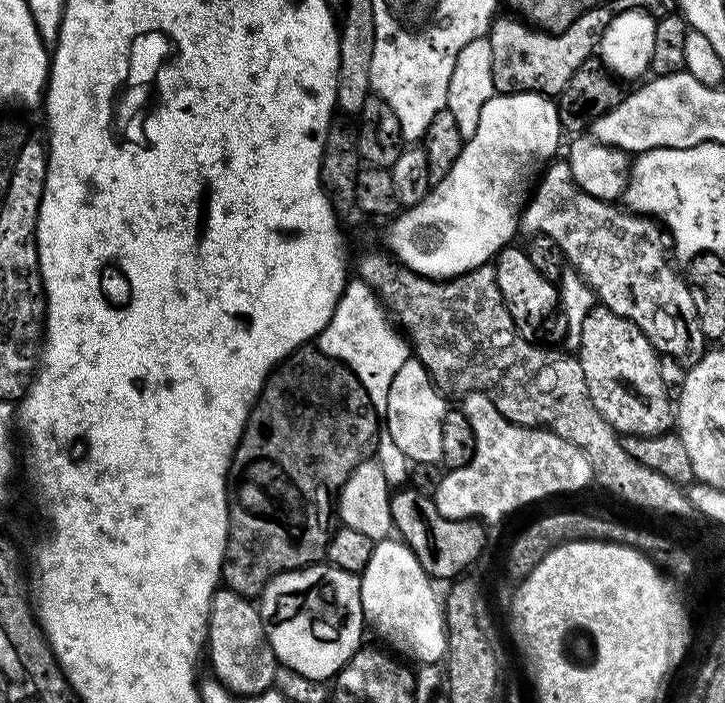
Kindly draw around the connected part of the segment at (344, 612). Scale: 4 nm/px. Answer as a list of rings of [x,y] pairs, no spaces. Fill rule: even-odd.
[[[317,562],[273,575],[269,580],[272,581],[264,592],[268,604],[261,603],[259,610],[265,636],[273,641],[284,639],[284,649],[278,652],[283,667],[285,664],[293,668],[308,680],[328,680],[336,671],[339,673],[357,655],[360,635],[366,629],[360,597],[361,577],[333,568],[327,562]]]

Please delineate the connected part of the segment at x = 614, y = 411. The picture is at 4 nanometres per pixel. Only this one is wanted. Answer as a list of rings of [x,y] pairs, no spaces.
[[[603,306],[593,307],[582,322],[578,359],[594,406],[617,433],[658,437],[674,424],[674,400],[662,382],[661,353],[634,322]]]

